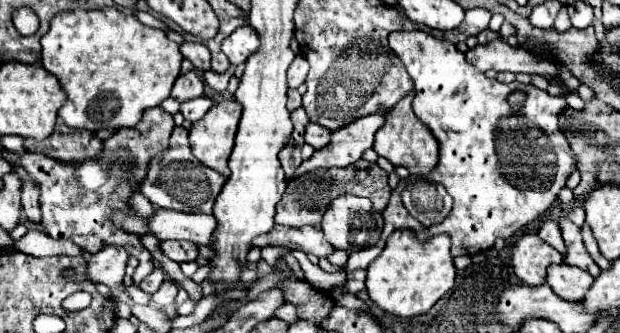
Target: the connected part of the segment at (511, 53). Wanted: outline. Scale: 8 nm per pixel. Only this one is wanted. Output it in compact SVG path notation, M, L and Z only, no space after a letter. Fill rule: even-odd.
M498 38L486 44L478 44L466 52L466 62L478 68L480 72L488 70L508 70L508 72L526 72L526 74L558 74L570 90L576 90L580 82L568 72L568 70L558 70L552 62L548 60L536 60L528 50L512 48L508 46L506 40Z

